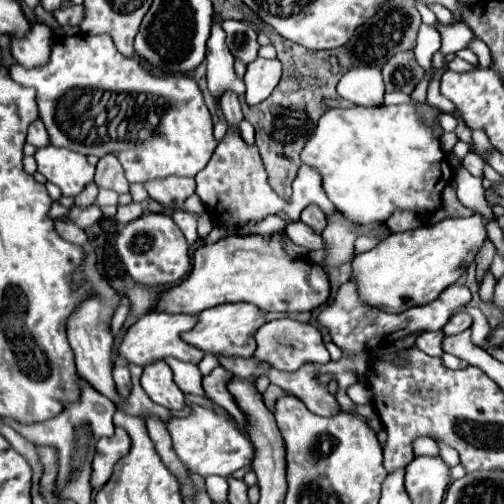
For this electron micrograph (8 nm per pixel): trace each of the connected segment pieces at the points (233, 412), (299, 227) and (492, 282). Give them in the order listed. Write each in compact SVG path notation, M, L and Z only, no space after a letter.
M216 366L208 376L202 378L202 386L206 390L206 396L222 406L240 426L246 426L246 414L242 408L236 404L234 396L228 392L228 384L232 380L232 374L224 366Z
M298 220L298 222L294 222L294 224L288 224L288 226L286 226L286 234L290 236L292 242L296 242L296 244L308 248L308 250L322 250L322 248L324 248L322 236L314 234L314 230L308 228L302 220Z
M488 271L480 285L479 294L482 300L490 301L493 298L494 288L497 284L497 280L492 273Z

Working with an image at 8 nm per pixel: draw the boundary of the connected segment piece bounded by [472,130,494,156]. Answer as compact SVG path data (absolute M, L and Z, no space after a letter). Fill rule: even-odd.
M472 130L472 140L474 140L474 146L476 146L476 154L480 154L480 156L484 156L484 152L494 150L488 142L488 136L484 136L484 132Z

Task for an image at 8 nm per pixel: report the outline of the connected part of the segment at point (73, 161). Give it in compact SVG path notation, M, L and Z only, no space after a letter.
M46 146L34 154L38 162L38 172L46 176L48 182L62 190L62 196L78 196L90 182L94 182L94 166L68 148Z

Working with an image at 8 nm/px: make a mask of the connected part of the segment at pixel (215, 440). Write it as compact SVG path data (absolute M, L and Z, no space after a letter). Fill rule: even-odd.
M194 406L194 410L184 418L170 418L164 426L172 438L172 448L182 464L202 478L212 474L230 476L232 472L248 466L254 458L250 440L242 436L240 430L226 416L218 416L202 406Z

